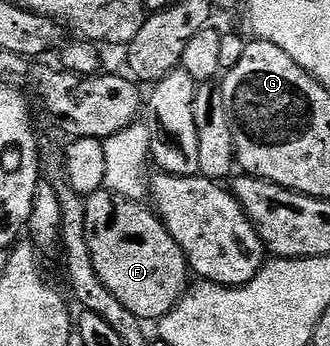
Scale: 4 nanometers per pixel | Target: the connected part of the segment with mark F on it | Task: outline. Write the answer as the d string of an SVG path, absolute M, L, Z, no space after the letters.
M108 190L92 193L85 200L86 244L103 286L140 321L156 322L186 291L187 265L185 255L160 219L152 211L137 208Z

